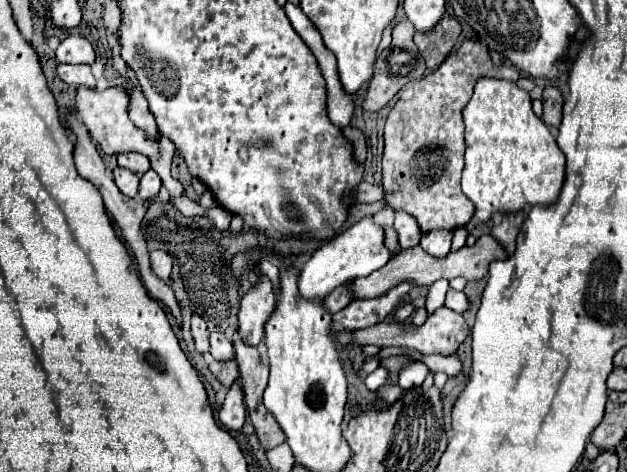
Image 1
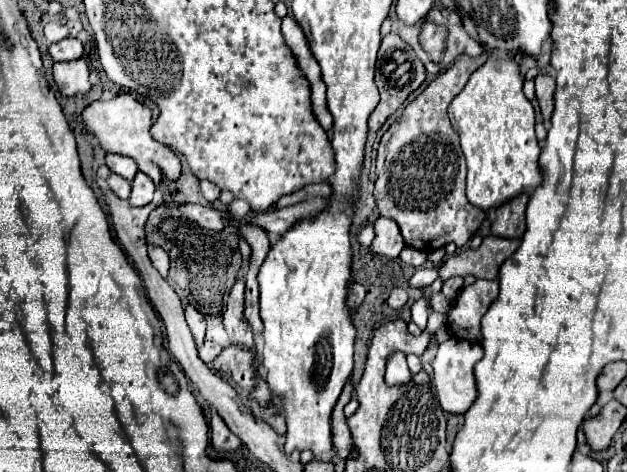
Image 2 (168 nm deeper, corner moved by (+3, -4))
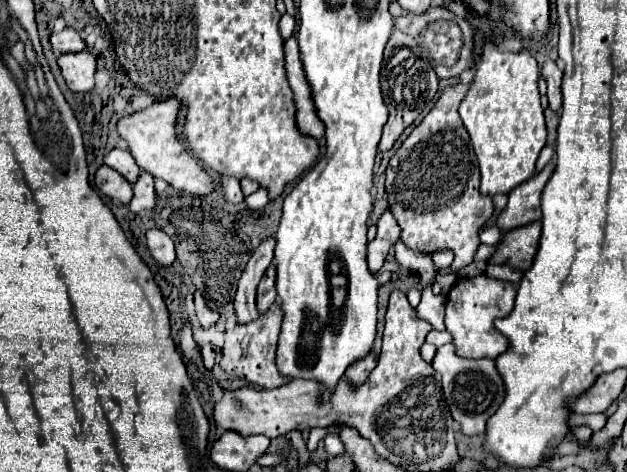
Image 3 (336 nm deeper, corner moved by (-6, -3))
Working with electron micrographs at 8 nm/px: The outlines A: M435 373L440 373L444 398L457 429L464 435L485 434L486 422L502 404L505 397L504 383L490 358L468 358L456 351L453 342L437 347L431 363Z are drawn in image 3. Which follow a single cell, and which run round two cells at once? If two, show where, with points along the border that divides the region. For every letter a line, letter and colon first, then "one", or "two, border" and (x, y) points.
A: one

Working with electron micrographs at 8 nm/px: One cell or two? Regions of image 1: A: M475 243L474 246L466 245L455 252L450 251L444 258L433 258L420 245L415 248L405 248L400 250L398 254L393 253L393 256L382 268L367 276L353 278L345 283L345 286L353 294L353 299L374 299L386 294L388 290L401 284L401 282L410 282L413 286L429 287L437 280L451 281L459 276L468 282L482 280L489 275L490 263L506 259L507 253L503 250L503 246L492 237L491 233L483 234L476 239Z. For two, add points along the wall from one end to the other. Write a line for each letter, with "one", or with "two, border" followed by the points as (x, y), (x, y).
A: one

